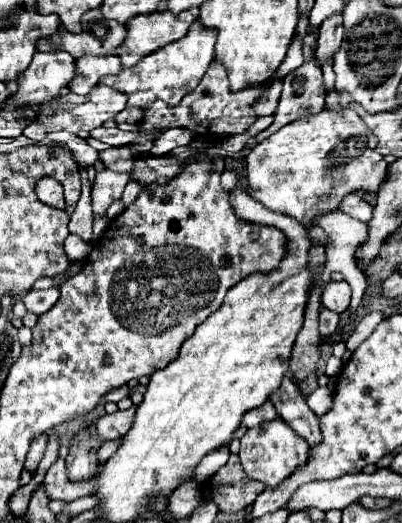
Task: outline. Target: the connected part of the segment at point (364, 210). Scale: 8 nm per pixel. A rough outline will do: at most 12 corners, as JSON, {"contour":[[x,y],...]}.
{"contour":[[356,193],[342,199],[340,211],[368,223],[372,205]]}

